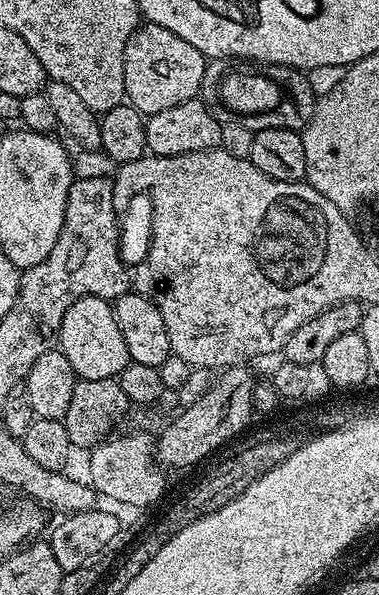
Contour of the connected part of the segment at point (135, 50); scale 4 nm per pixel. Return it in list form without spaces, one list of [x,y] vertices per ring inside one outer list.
[[[154,22],[139,25],[132,37],[126,41],[124,48],[124,88],[129,105],[135,106],[143,116],[156,112],[164,112],[164,108],[176,108],[176,104],[184,104],[199,97],[202,82],[206,78],[208,59],[201,54],[188,40],[180,40],[176,32],[168,32],[168,28],[160,28]]]

